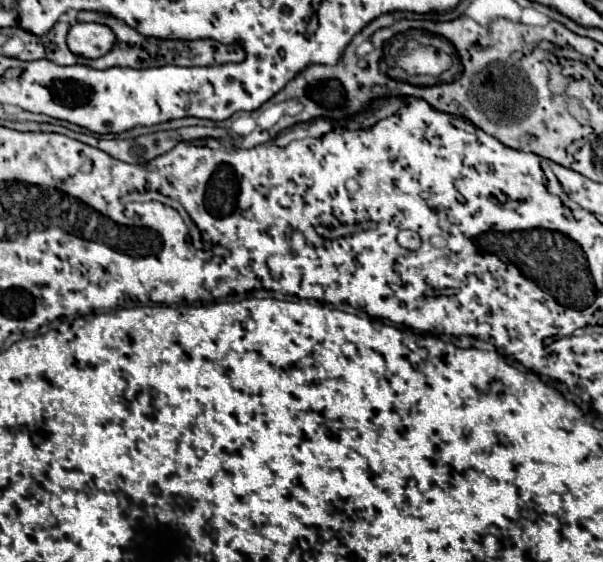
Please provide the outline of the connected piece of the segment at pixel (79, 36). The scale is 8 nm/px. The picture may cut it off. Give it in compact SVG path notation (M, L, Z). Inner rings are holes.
M76 22L68 32L68 48L84 58L100 58L112 50L116 36L104 24Z

